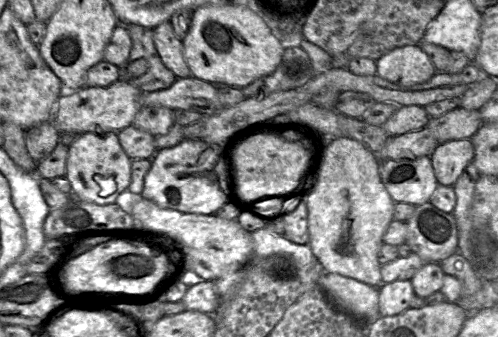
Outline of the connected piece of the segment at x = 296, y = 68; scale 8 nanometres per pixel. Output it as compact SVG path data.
M301 46L286 48L277 69L242 88L246 98L262 98L271 93L302 88L316 72L308 53Z

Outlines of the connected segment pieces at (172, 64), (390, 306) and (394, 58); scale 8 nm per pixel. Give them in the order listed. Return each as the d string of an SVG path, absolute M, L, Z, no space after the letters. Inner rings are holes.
M165 21L153 29L153 39L164 65L174 72L177 79L191 76L183 43L175 35L170 21Z
M397 280L379 288L379 316L397 315L409 308L415 295L410 280Z
M419 45L397 47L376 60L376 74L394 84L412 86L428 81L437 73Z

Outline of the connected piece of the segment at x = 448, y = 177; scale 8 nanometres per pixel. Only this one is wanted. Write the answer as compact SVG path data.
M471 139L450 140L440 143L430 156L439 185L453 186L474 158Z

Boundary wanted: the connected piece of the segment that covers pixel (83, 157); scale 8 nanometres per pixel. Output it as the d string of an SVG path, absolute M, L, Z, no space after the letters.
M118 132L84 133L70 145L65 177L77 198L99 205L115 203L131 182L132 160L122 148Z

